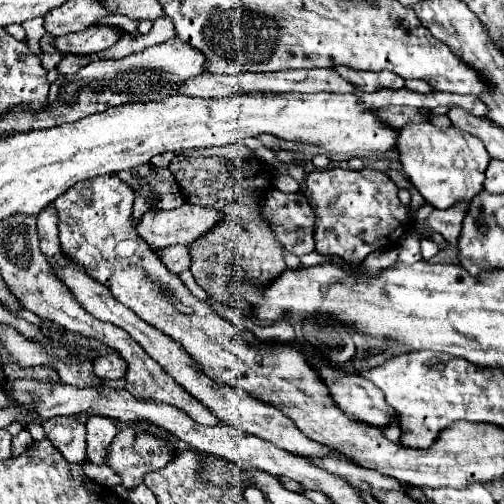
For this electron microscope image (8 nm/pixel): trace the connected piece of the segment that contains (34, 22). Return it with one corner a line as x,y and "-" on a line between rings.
37,17
22,23
22,26
33,26
33,30
32,27
25,28
27,34
26,44
30,52
37,56
43,56
43,50
41,50
39,45
41,37
46,33
43,28
43,18
44,17

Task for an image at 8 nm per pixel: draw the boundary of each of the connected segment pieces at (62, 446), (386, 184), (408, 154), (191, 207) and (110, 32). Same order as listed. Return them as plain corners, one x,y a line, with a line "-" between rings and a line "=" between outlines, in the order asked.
55,416
43,424
45,436
69,462
85,462
85,424
75,416
=
329,168
329,170
315,170
309,172
305,178
307,190
305,196
315,210
317,228
315,228
315,246
319,254
325,256
341,256
347,262
359,264
363,258
375,250
387,250
395,248
399,238
411,230
411,214
409,210
399,202
397,186
395,182
379,172
379,170
345,170
345,168
=
407,124
399,132
399,160
403,172
419,194
433,208
451,208
459,202
469,204
481,190
485,180
485,170
491,162
489,152
483,148
481,140
459,132
459,128
449,126
445,130
427,124
=
181,204
175,210
159,210
159,212
145,212
143,220
139,222
139,226
135,230
139,230
139,236
153,248
167,248
167,246
175,246
175,244
193,244
197,238
201,238
203,234
207,234
211,228
215,228
219,224
219,220
223,218
223,214
211,206
197,206
197,204
=
91,26
83,32
53,38
53,46
63,54
89,54
111,48
119,40
119,34
111,26

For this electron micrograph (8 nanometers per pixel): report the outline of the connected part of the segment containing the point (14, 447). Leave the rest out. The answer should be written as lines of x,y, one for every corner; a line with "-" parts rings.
23,430
21,434
17,434
17,436
11,440
11,458
23,454
25,448
27,448
31,442
33,442
33,438
31,438
31,434
29,434
27,430

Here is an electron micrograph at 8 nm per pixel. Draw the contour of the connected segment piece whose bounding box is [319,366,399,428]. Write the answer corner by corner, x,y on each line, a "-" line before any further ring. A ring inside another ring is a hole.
319,366
323,380
329,386
333,402
351,418
363,424
385,428
395,422
397,412
385,402
383,392
361,376
335,374
329,366

